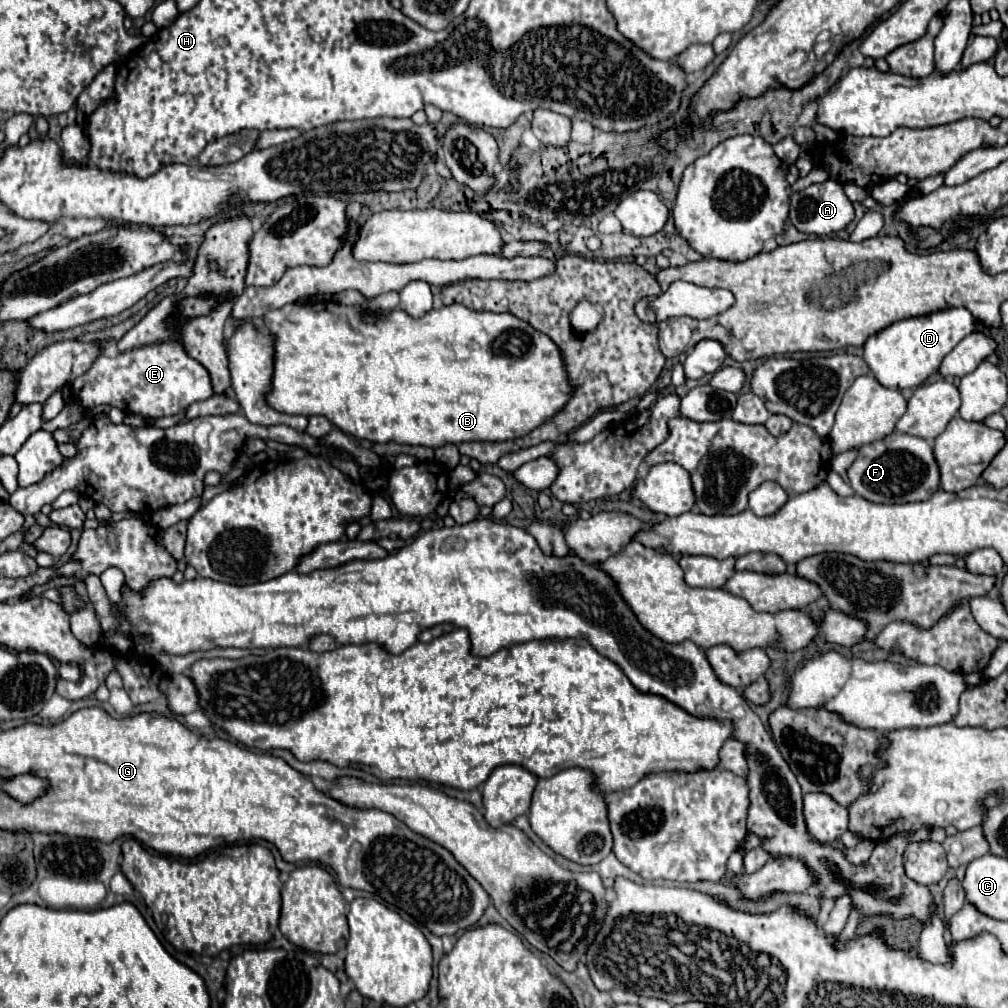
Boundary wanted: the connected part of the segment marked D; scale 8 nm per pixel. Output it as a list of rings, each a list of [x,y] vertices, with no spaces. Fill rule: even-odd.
[[[948,308],[920,318],[894,322],[866,340],[866,364],[886,388],[916,388],[934,374],[942,358],[968,334],[974,332],[974,316],[966,308]]]

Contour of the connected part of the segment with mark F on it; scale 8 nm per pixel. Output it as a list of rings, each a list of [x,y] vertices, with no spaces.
[[[892,432],[890,436],[874,444],[862,446],[856,462],[848,468],[848,478],[858,496],[880,504],[906,504],[928,500],[940,488],[938,464],[934,460],[932,446],[918,436],[900,432]]]

